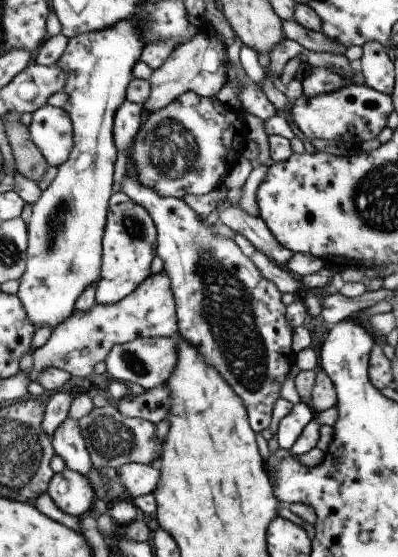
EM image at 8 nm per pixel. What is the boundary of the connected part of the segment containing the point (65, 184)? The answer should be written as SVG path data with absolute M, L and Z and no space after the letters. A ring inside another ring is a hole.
M139 17L131 21L121 19L121 23L107 27L103 31L91 31L68 39L68 46L56 62L67 75L63 93L69 101L62 107L69 113L72 123L73 146L69 159L57 169L57 175L50 185L41 192L34 203L31 218L27 224L28 246L25 273L19 279L16 293L25 307L29 321L40 327L55 327L69 319L75 311L75 303L81 293L99 281L102 239L104 236L108 201L113 193L113 167L117 159L117 148L113 141L115 113L126 100L126 89L133 79L133 66L141 59L145 41L139 37Z

